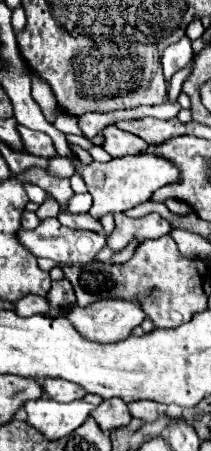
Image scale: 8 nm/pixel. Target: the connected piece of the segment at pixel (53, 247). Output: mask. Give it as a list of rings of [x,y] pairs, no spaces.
[[[44,218],[34,230],[24,230],[20,228],[18,232],[20,242],[34,254],[42,258],[50,258],[58,264],[88,264],[96,258],[96,254],[106,246],[106,234],[102,232],[92,232],[92,230],[72,230],[62,226],[56,218]]]

